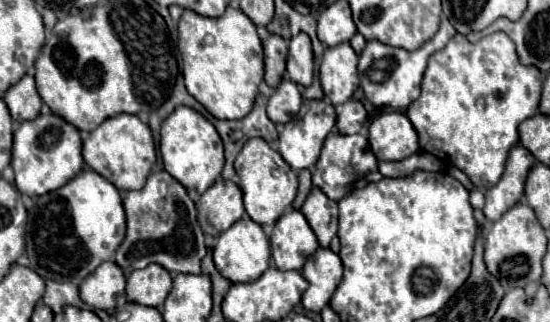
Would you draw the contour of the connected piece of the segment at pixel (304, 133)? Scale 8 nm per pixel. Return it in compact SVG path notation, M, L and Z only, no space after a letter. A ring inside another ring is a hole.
M321 98L321 100L303 100L299 114L291 122L287 122L283 126L283 132L279 134L279 152L285 158L285 162L293 170L311 168L317 162L319 152L321 152L321 146L323 146L323 140L333 130L335 120L337 120L335 108L325 98Z

